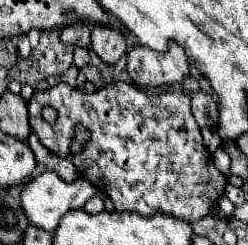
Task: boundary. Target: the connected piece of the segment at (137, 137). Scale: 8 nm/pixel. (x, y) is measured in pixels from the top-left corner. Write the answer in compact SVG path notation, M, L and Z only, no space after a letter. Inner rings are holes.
M61 82L45 92L35 92L29 102L29 124L39 136L41 144L55 152L59 158L69 158L77 168L79 176L89 180L95 188L103 190L115 210L119 212L137 212L139 216L155 216L157 212L177 216L183 222L195 222L211 212L219 196L225 190L225 176L215 168L213 156L207 152L199 126L191 114L189 96L179 90L157 90L143 88L137 84L117 82L117 86L105 86L93 94L85 94L77 88L71 88L67 82ZM51 106L57 110L57 120L53 124L45 122L41 110ZM75 124L83 124L91 130L91 140L81 156L71 154L71 138Z

